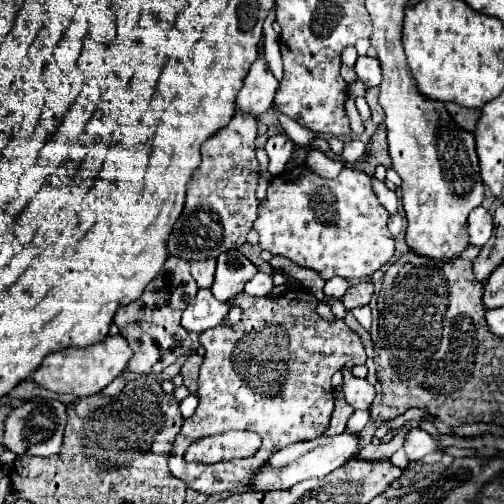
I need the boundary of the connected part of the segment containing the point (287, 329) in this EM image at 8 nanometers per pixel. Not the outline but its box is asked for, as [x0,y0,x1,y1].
[169,289,367,495]

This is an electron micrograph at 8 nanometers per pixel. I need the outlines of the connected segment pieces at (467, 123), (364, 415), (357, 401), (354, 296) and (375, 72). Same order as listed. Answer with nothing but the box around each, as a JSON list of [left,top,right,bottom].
[[445,103,479,131],[347,411,369,431],[343,373,375,409],[343,281,373,309],[355,57,381,87]]

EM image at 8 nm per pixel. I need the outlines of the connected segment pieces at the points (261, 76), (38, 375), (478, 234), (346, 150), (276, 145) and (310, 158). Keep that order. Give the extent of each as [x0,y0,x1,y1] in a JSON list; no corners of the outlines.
[[235,57,279,117],[31,335,133,397],[469,207,493,247],[343,139,365,163],[265,135,293,175],[305,149,343,179]]

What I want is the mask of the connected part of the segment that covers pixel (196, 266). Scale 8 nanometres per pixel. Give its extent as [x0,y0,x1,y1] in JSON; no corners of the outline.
[191,259,215,287]

